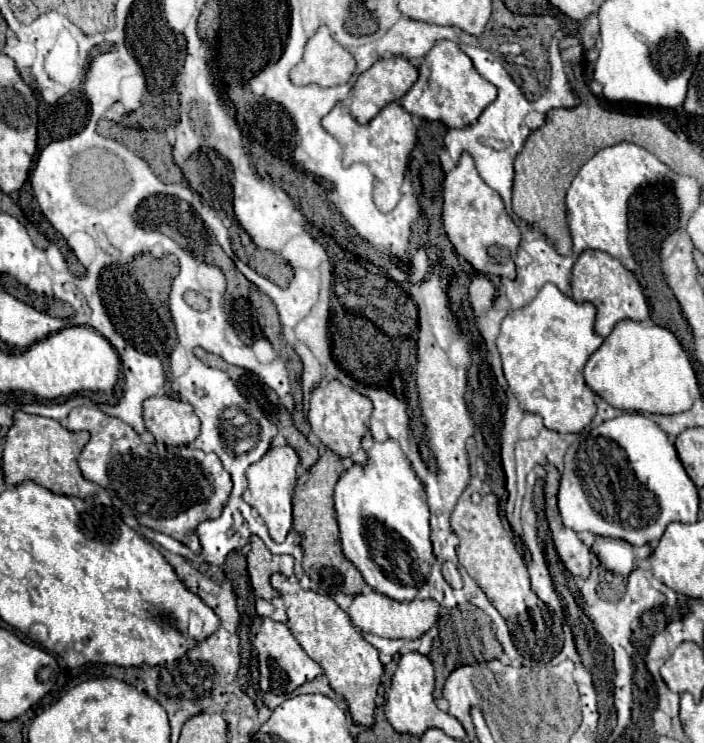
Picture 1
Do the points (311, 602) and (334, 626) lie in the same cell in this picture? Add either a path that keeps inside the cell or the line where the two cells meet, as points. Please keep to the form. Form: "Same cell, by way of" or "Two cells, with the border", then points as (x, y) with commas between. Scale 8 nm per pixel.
Same cell, by way of (319, 613)

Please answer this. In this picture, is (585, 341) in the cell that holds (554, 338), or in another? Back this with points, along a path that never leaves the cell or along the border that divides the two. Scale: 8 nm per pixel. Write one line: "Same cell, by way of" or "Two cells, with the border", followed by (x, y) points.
Same cell, by way of (578, 349)

